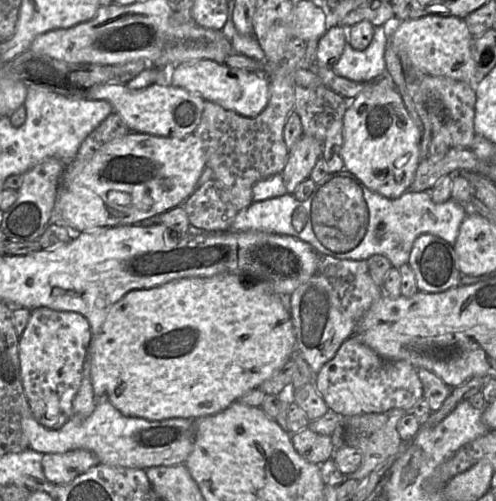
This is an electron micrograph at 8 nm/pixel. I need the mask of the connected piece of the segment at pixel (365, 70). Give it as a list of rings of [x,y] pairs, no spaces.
[[[390,25],[375,27],[370,45],[363,51],[355,50],[349,41],[338,63],[332,68],[339,76],[355,82],[372,82],[386,74],[385,49]]]

